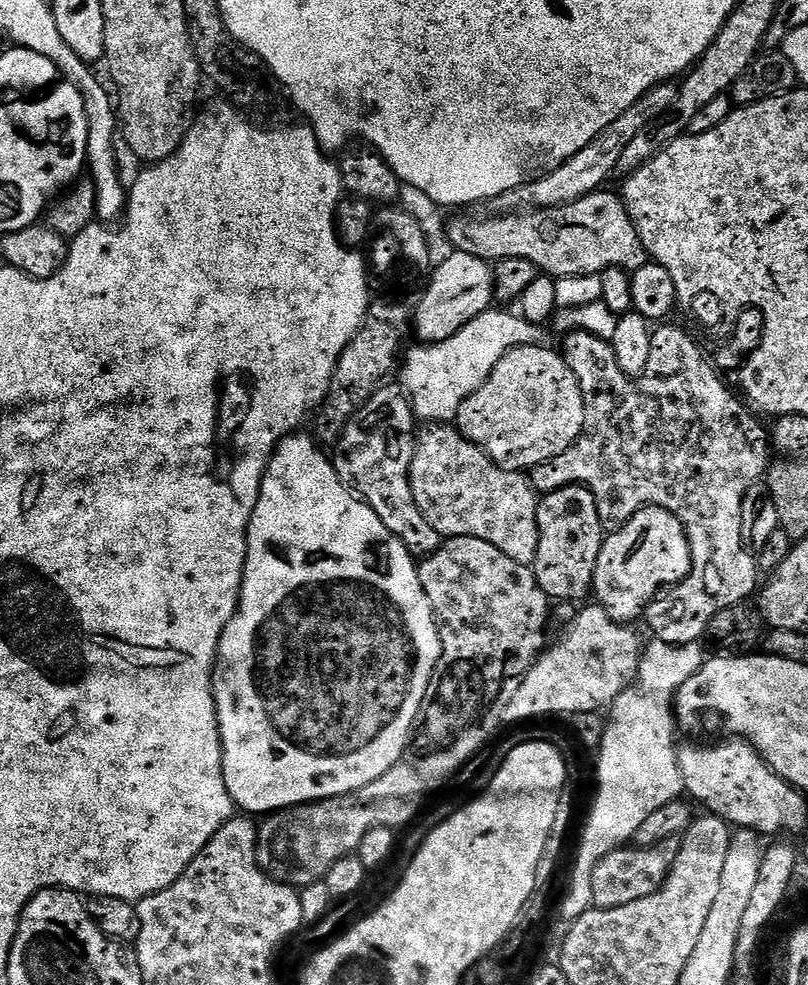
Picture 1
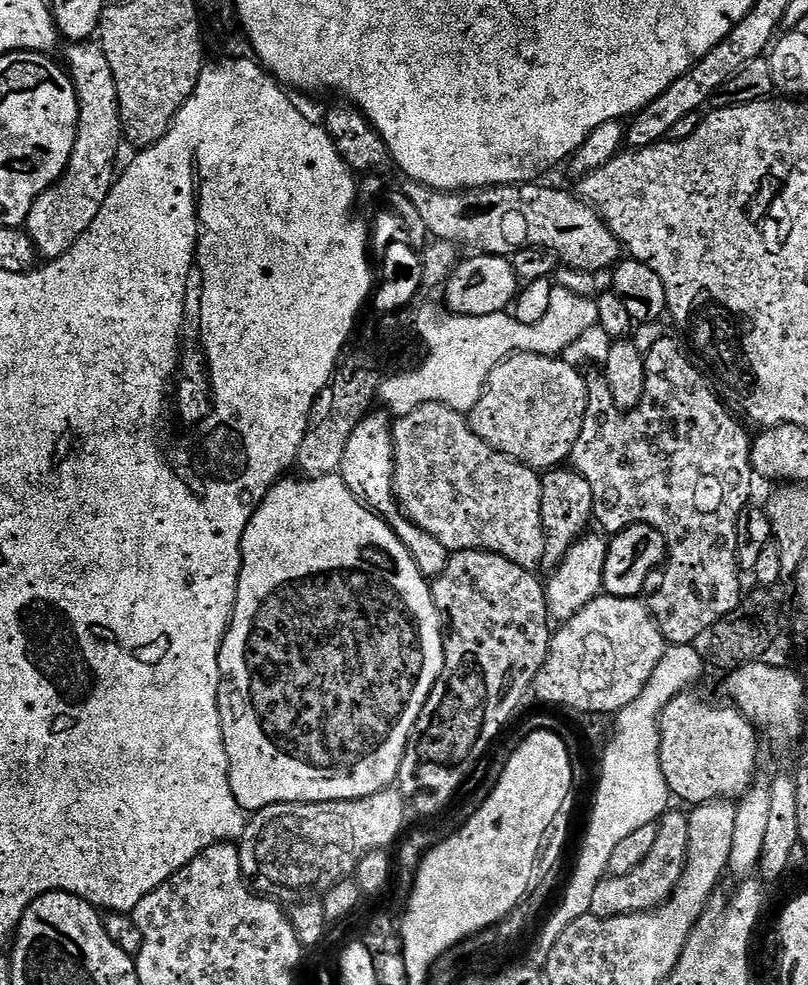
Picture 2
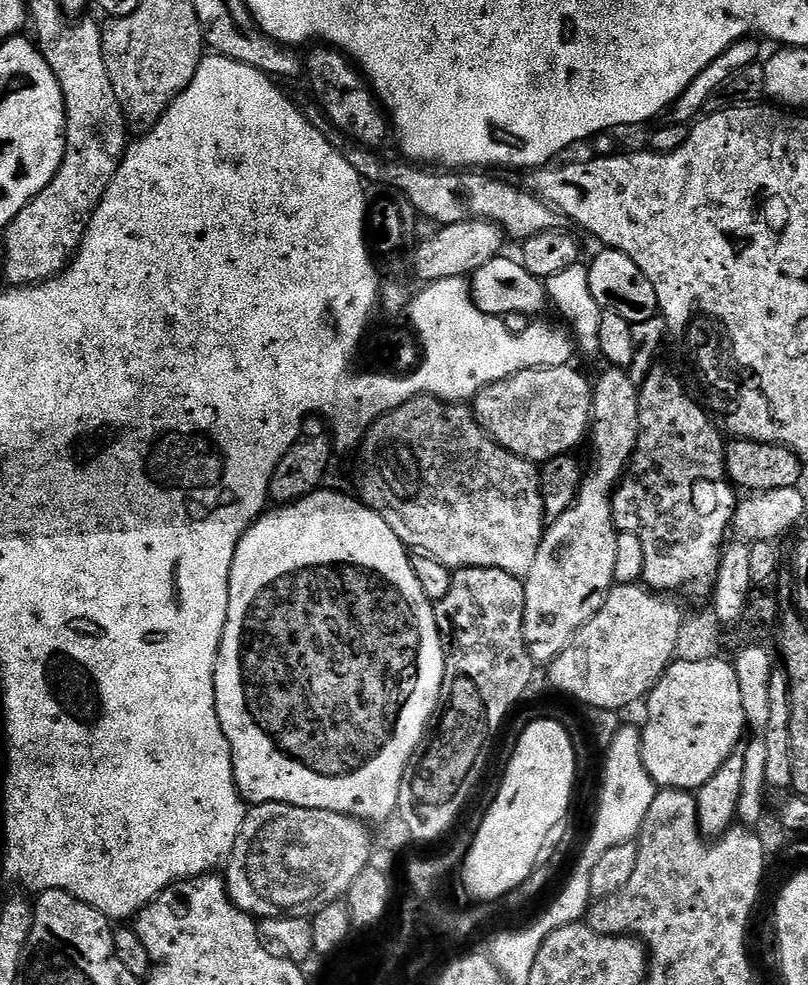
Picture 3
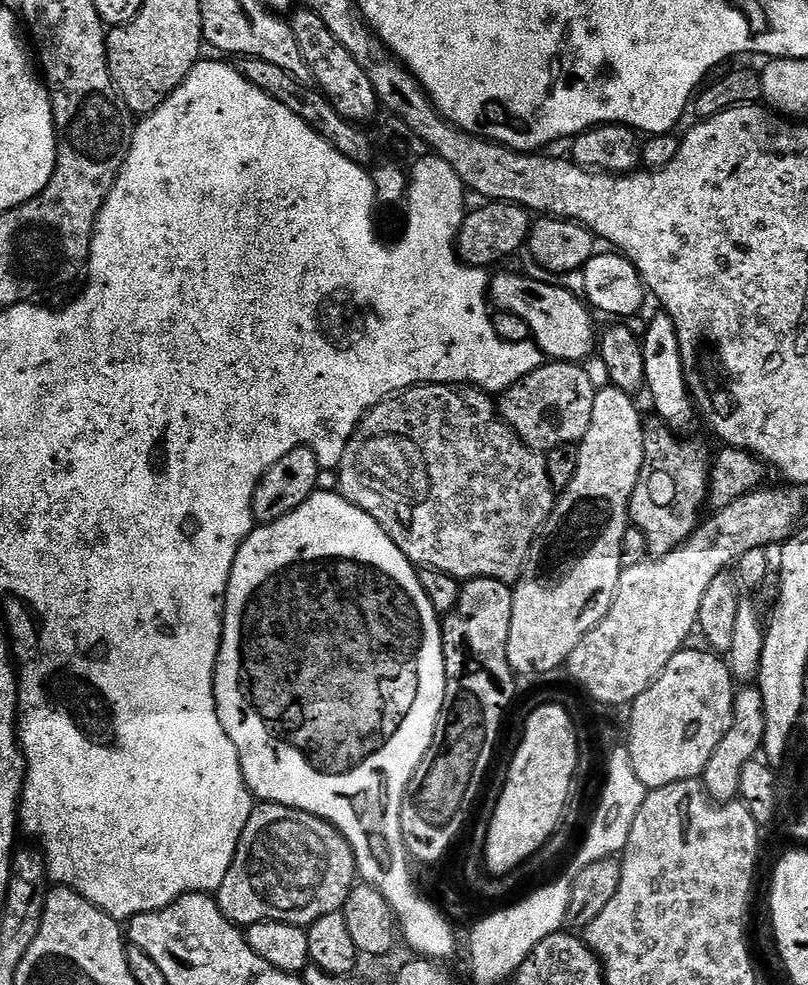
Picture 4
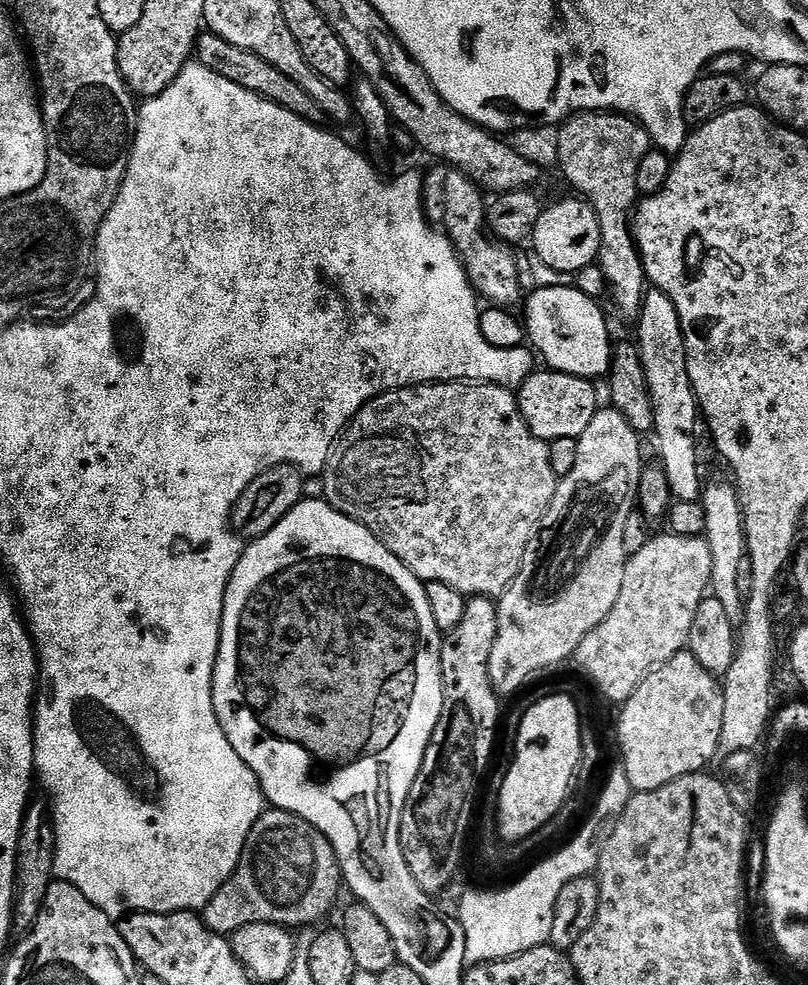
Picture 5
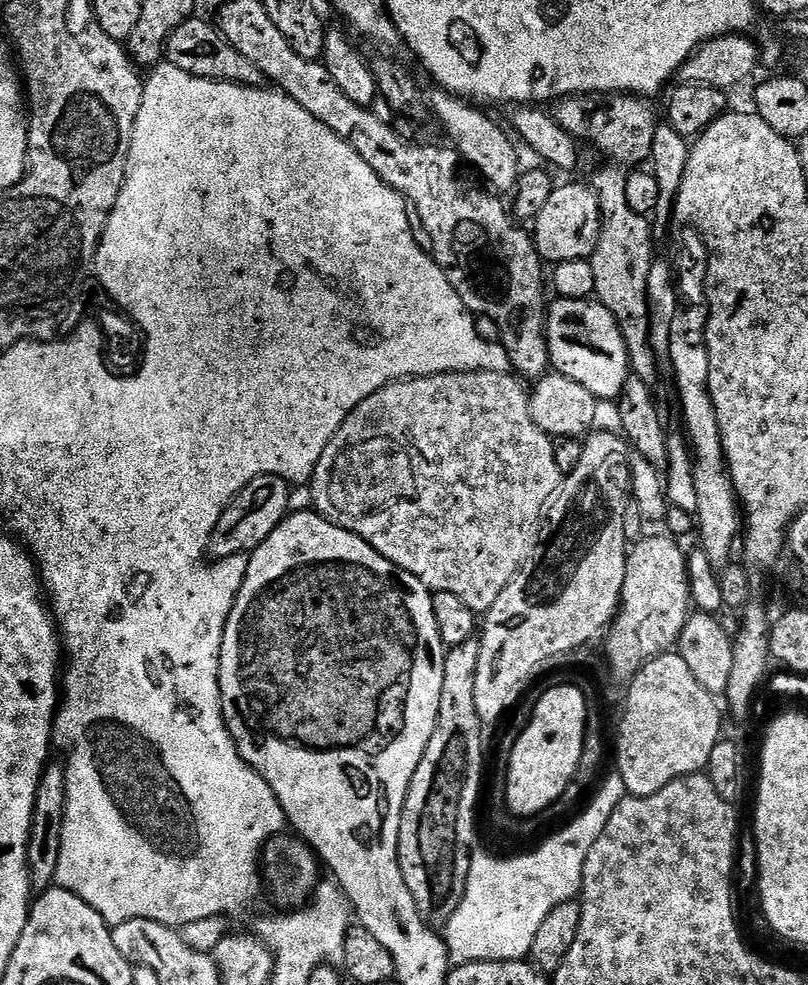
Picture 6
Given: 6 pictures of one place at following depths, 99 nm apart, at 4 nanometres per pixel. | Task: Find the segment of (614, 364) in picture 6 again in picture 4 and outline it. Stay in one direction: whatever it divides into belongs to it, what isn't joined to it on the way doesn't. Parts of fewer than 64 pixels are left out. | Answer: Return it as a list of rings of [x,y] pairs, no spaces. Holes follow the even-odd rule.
[[[500,272],[493,280],[491,277],[491,303],[501,312],[509,312],[522,318],[522,322],[528,324],[531,339],[549,361],[583,362],[593,355],[598,344],[598,328],[592,325],[593,313],[589,305],[570,290],[531,280],[525,274],[517,275]]]

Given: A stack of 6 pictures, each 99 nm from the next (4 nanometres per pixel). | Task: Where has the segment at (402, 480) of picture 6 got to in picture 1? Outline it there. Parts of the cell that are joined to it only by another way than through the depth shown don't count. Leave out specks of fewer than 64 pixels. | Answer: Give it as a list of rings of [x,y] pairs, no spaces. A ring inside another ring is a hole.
[[[428,422],[419,429],[408,477],[410,478],[410,490],[414,490],[414,502],[418,502],[418,510],[422,510],[422,514],[426,514],[426,522],[430,522],[430,526],[434,526],[434,530],[438,530],[441,537],[469,536],[470,538],[482,538],[482,542],[490,542],[490,546],[498,546],[498,550],[502,550],[502,554],[510,554],[510,558],[514,558],[514,562],[522,562],[529,566],[535,562],[538,554],[538,522],[536,521],[538,493],[532,487],[531,479],[523,471],[515,472],[498,466],[477,444],[464,437],[456,428],[455,423]]]

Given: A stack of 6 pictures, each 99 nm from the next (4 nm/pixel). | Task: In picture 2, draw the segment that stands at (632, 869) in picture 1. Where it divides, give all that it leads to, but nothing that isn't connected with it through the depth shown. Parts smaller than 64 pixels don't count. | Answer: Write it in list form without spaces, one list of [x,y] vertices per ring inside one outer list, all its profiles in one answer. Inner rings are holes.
[[[669,810],[660,817],[656,829],[658,838],[641,864],[634,866],[634,870],[625,876],[605,878],[598,882],[594,899],[590,902],[591,915],[610,918],[631,912],[649,912],[670,898],[682,878],[684,863],[688,861],[688,817],[683,811]]]

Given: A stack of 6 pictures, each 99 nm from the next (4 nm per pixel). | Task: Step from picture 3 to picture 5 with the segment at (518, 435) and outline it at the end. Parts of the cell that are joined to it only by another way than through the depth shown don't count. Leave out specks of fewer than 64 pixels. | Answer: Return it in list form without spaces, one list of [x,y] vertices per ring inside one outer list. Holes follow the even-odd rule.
[[[533,371],[518,389],[520,413],[526,426],[530,426],[535,436],[549,442],[558,438],[579,440],[586,426],[590,426],[590,418],[594,418],[598,410],[593,381],[582,376],[571,376],[565,372],[543,371]]]

